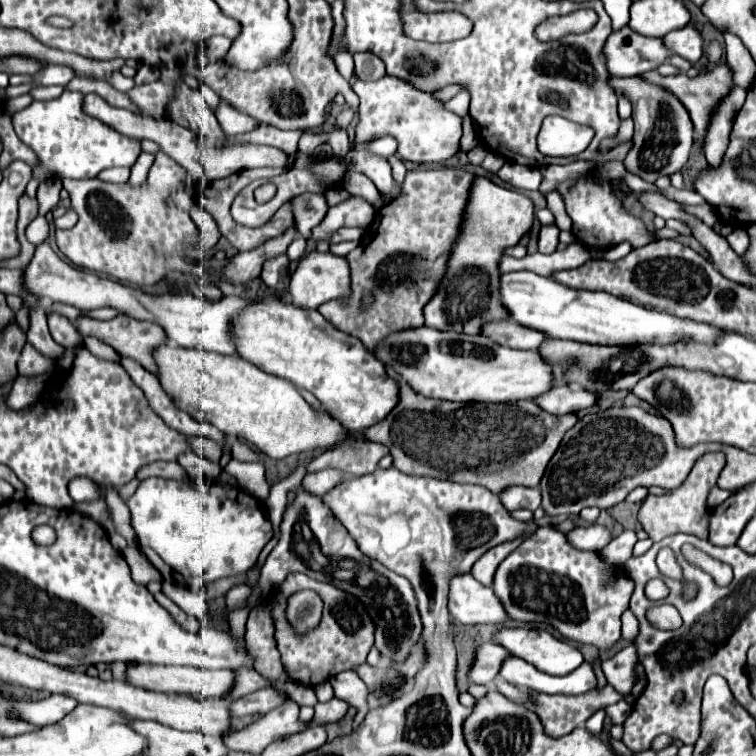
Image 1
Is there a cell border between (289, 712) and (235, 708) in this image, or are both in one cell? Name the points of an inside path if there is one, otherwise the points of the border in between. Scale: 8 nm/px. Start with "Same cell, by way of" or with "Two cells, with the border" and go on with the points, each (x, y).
Two cells, with the border (231, 729), (235, 731), (244, 729), (246, 725), (254, 723), (255, 720), (260, 716), (264, 716), (268, 711), (286, 703), (287, 698)

